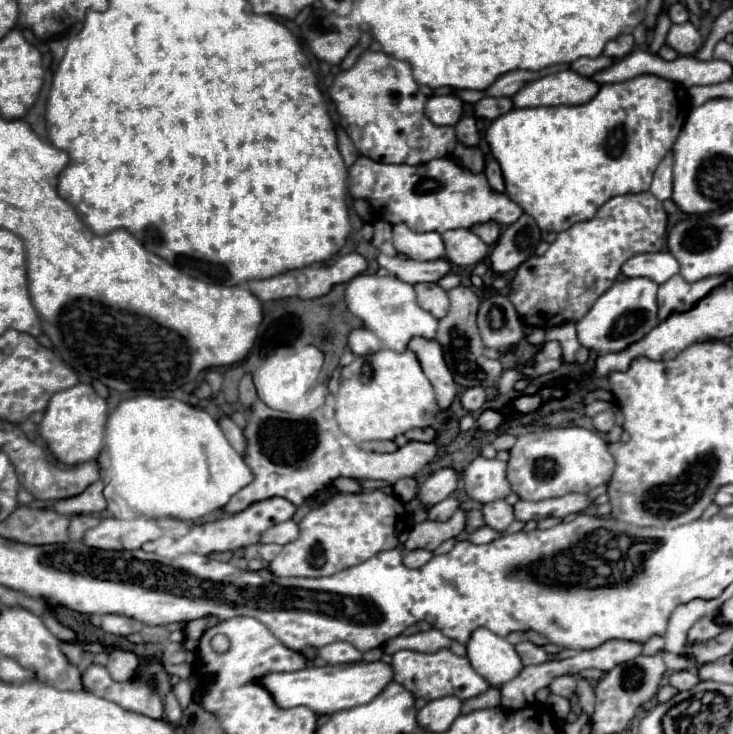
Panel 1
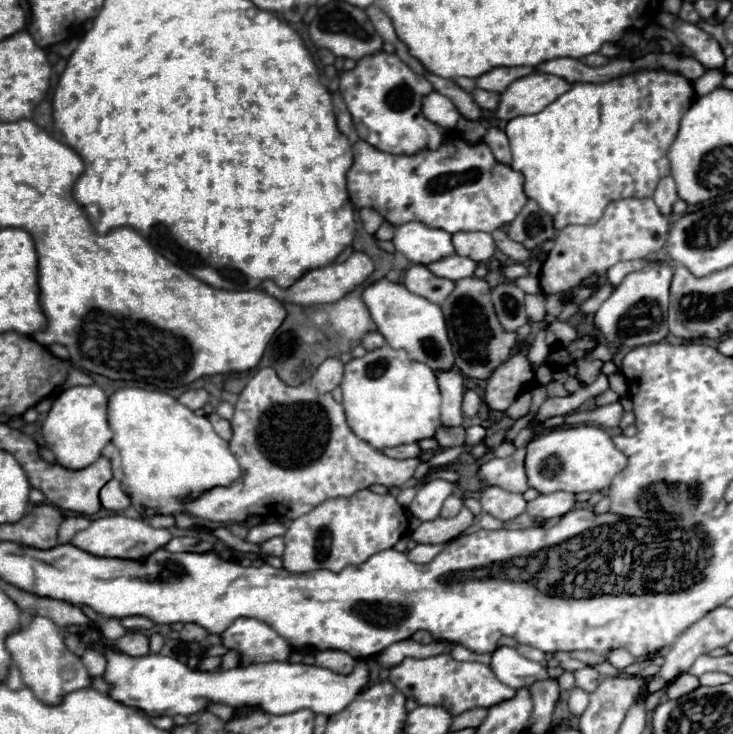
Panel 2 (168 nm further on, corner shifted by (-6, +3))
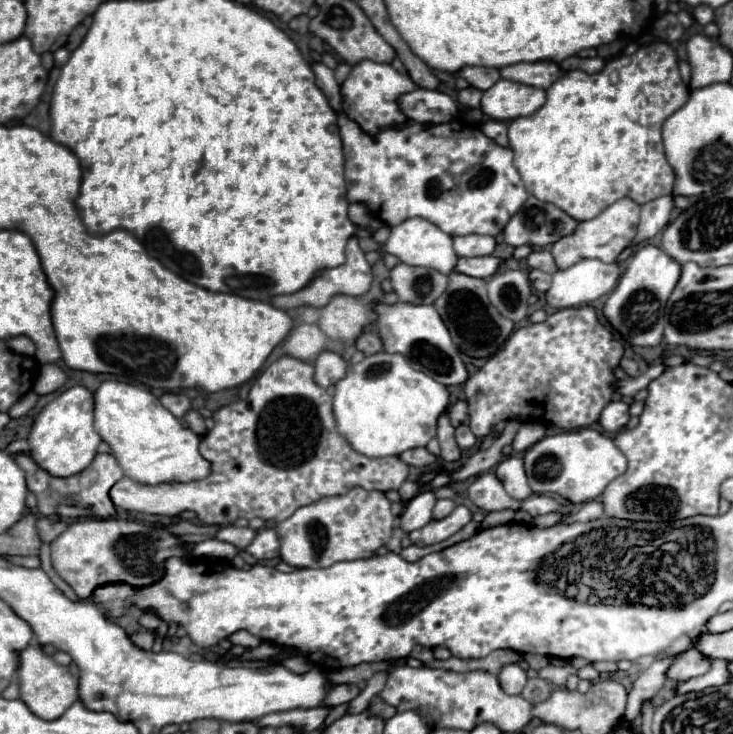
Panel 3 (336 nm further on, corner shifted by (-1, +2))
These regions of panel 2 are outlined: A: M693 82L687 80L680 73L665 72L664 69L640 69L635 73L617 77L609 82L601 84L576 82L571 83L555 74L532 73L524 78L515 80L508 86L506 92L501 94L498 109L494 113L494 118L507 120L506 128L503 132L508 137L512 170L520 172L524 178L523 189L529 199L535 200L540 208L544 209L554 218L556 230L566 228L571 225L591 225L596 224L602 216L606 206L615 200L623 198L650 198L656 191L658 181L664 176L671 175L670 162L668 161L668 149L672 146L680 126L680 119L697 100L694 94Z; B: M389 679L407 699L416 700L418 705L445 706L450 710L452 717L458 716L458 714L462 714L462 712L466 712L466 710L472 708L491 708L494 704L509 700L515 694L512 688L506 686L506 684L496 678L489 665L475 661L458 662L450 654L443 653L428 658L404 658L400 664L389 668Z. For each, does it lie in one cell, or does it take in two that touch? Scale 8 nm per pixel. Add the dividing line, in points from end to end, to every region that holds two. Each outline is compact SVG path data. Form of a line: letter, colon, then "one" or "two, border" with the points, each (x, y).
A: two, border (572, 83), (566, 91), (556, 99), (553, 99), (539, 112), (516, 115), (508, 121)
B: one

